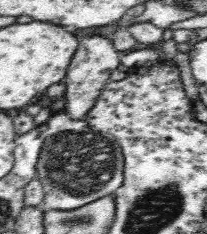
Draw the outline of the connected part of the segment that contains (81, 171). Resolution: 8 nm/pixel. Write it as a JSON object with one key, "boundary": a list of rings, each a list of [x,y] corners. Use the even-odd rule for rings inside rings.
{"boundary":[[[65,112],[51,114],[41,126],[39,136],[44,141],[37,163],[37,176],[45,191],[44,200],[40,204],[43,210],[72,211],[104,196],[113,195],[123,184],[124,156],[121,147],[115,139],[89,128],[85,119],[73,120]]]}

